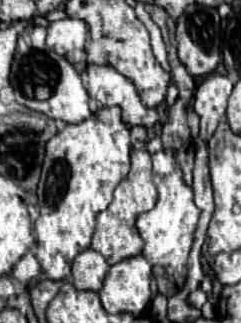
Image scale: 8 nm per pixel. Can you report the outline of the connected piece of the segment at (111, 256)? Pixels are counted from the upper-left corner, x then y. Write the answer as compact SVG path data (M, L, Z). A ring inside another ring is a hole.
M134 149L130 153L130 163L132 165L130 165L128 177L116 187L114 199L108 205L108 209L98 215L98 223L96 223L96 231L92 233L90 247L80 247L80 252L92 248L94 251L102 253L108 265L120 263L128 257L134 257L134 255L142 253L144 241L142 241L140 233L136 229L136 219L138 219L140 213L150 211L156 205L156 197L158 197L156 185L152 181L152 157L150 157L150 153L146 149L138 149L138 151Z

